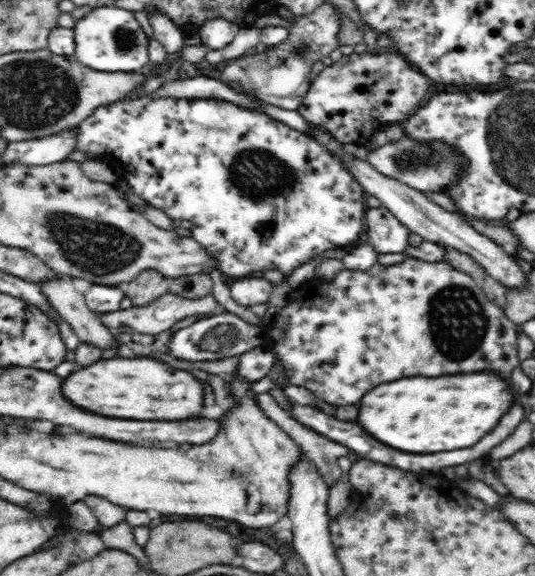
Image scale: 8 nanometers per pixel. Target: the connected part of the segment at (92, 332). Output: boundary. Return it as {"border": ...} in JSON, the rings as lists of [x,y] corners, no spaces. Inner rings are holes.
{"border":[[[70,278],[47,280],[40,286],[48,296],[49,303],[59,312],[59,317],[69,323],[81,342],[103,350],[118,346],[122,348],[113,331],[99,320],[96,312],[89,309],[84,294],[75,290]]]}

